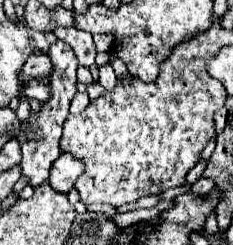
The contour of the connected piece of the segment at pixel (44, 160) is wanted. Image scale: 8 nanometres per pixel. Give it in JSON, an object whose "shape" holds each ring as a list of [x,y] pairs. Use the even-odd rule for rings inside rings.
{"shape":[[[56,40],[50,50],[48,50],[48,56],[52,60],[52,72],[50,72],[50,98],[42,104],[40,112],[38,114],[30,114],[26,124],[28,126],[22,126],[18,132],[16,132],[16,140],[20,142],[20,148],[22,148],[22,176],[28,178],[28,184],[30,186],[40,186],[48,180],[48,172],[52,168],[52,162],[62,154],[60,152],[60,136],[62,136],[62,124],[68,116],[68,108],[70,108],[70,102],[72,98],[76,96],[76,68],[78,68],[78,60],[72,52],[72,48],[62,42],[62,40]]]}

